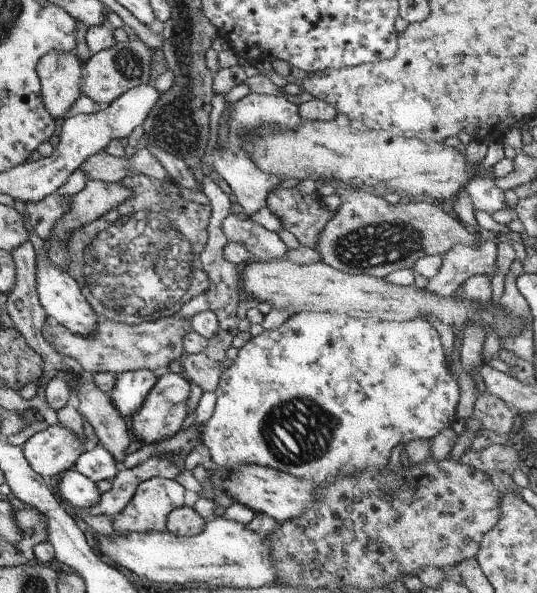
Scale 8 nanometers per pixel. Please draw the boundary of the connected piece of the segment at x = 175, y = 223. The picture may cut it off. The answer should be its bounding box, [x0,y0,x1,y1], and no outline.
[63,174,210,325]

